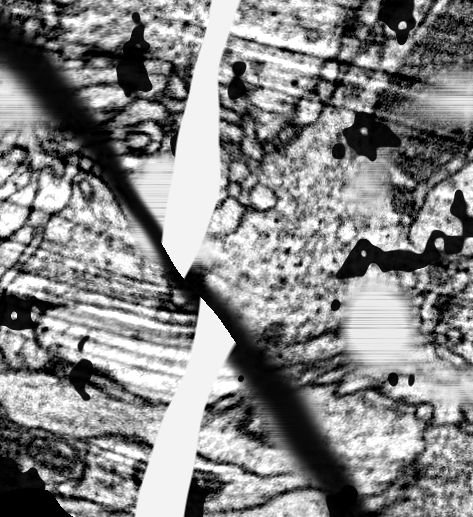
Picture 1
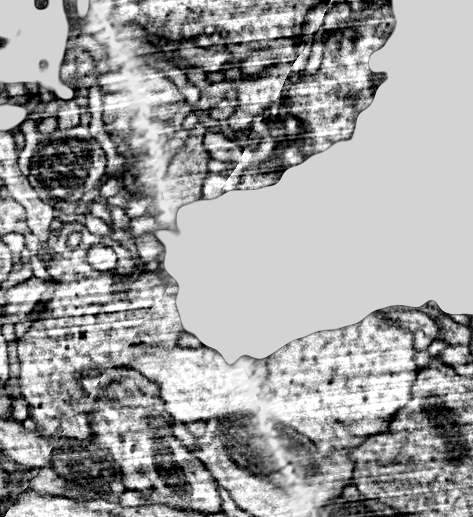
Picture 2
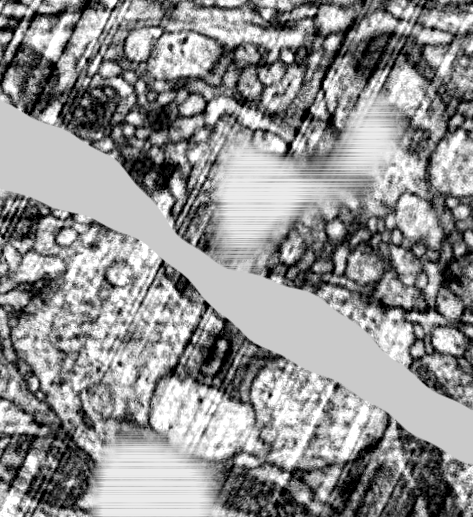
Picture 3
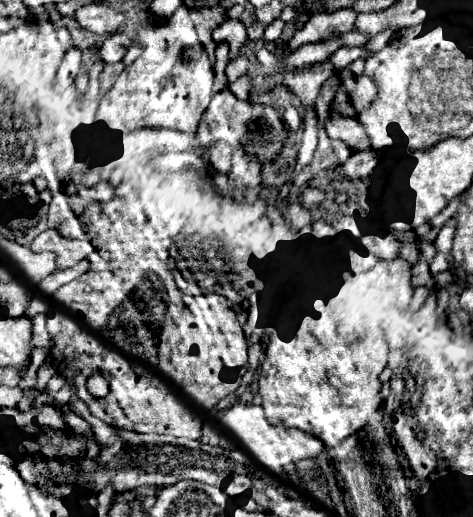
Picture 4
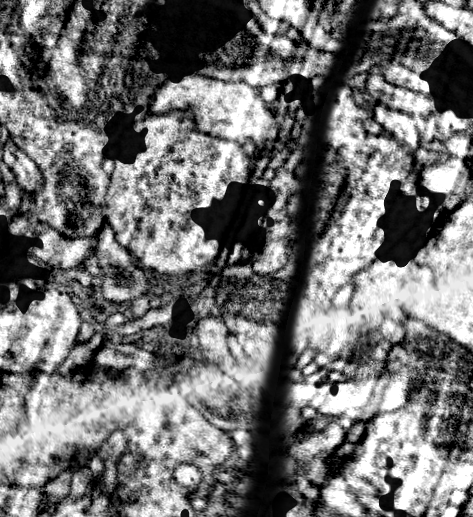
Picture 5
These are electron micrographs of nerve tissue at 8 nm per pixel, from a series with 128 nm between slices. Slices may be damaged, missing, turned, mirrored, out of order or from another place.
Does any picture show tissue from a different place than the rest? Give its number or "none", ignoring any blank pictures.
none

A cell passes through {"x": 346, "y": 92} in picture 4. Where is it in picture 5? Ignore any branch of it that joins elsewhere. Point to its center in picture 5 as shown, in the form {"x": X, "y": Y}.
{"x": 135, "y": 503}

